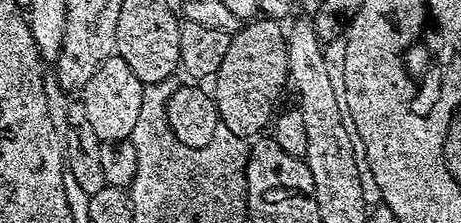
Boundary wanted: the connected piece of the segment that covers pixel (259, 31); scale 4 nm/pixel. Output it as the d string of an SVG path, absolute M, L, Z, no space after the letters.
M261 16L239 25L235 34L230 35L228 52L224 52L224 60L220 60L220 68L215 72L212 85L212 97L214 106L218 110L218 121L221 129L234 132L236 136L247 140L261 135L262 129L269 127L272 122L272 115L279 105L278 97L282 94L282 89L287 89L289 72L288 56L286 55L287 35L283 27L273 18L263 18Z

